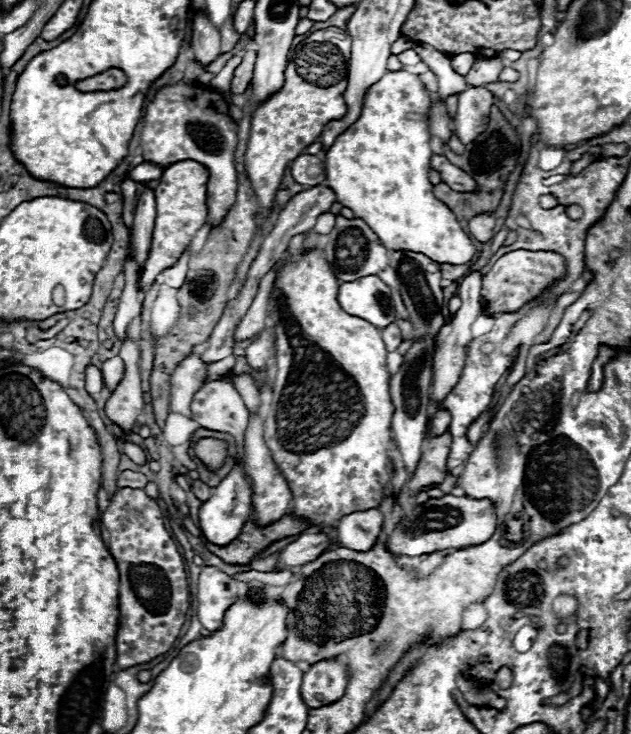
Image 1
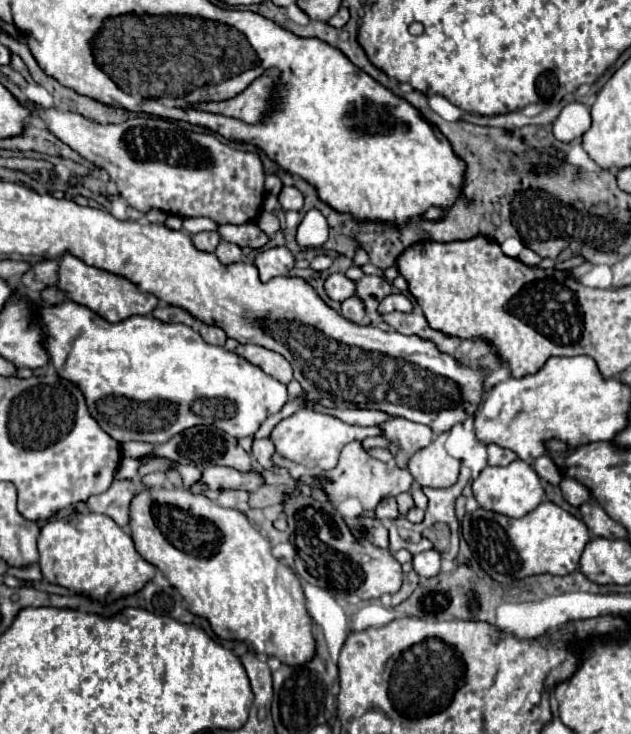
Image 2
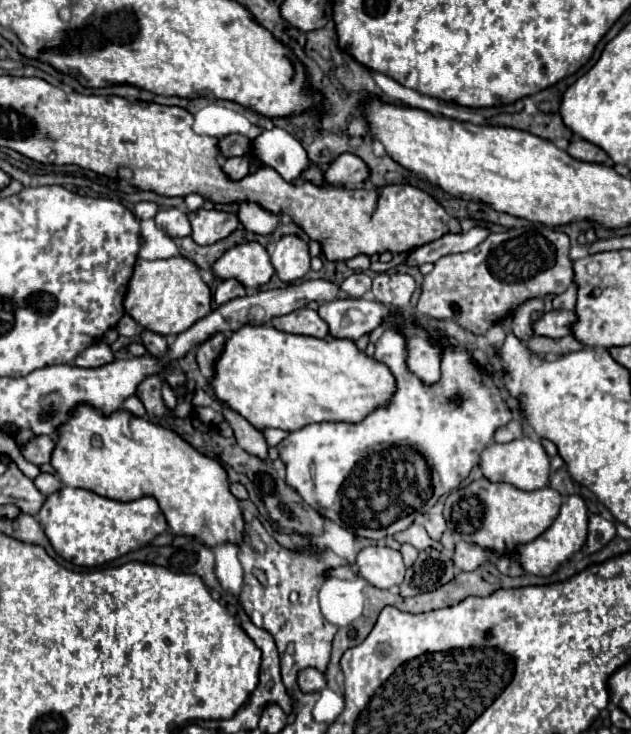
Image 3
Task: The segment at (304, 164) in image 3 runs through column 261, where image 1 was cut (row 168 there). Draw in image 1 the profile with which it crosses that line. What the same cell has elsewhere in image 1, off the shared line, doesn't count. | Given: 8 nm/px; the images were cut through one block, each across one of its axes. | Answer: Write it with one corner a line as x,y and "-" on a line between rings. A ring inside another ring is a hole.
142,162
130,172
130,176
136,182
152,182
152,180
158,180
162,176
162,168
152,164
152,162

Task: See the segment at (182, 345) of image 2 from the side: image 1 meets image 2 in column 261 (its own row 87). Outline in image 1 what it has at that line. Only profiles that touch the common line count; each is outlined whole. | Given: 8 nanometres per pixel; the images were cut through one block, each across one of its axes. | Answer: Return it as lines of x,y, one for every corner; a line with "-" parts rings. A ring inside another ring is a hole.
406,70
386,72
368,88
360,118
350,128
346,128
326,150
326,180
328,188
334,190
336,200
342,206
348,206
354,216
360,216
380,236
386,248
422,252
440,264
466,264
474,258
476,248
468,234
460,228
452,210
444,202
434,198
432,184
428,180
432,156
428,130
430,104
430,92
422,86
416,74
410,74

